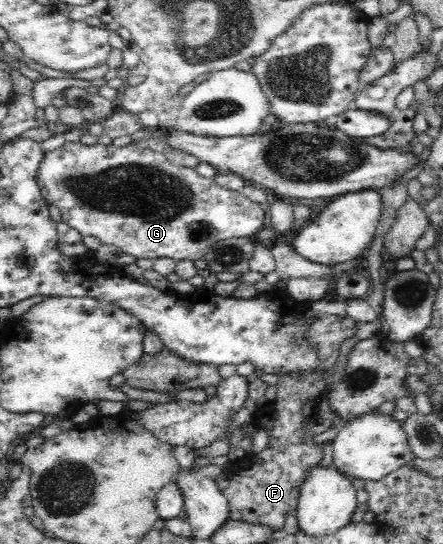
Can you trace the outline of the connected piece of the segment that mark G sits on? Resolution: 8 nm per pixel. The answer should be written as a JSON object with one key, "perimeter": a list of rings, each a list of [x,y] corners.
{"perimeter":[[[137,141],[124,147],[113,144],[85,145],[65,142],[53,150],[48,148],[38,169],[39,183],[47,189],[46,202],[59,208],[61,219],[81,236],[93,236],[102,244],[115,245],[137,260],[170,258],[181,260],[203,259],[217,241],[233,237],[253,238],[268,222],[267,209],[245,197],[242,192],[231,191],[213,178],[203,177],[192,167],[171,163],[163,153],[141,148]]]}

